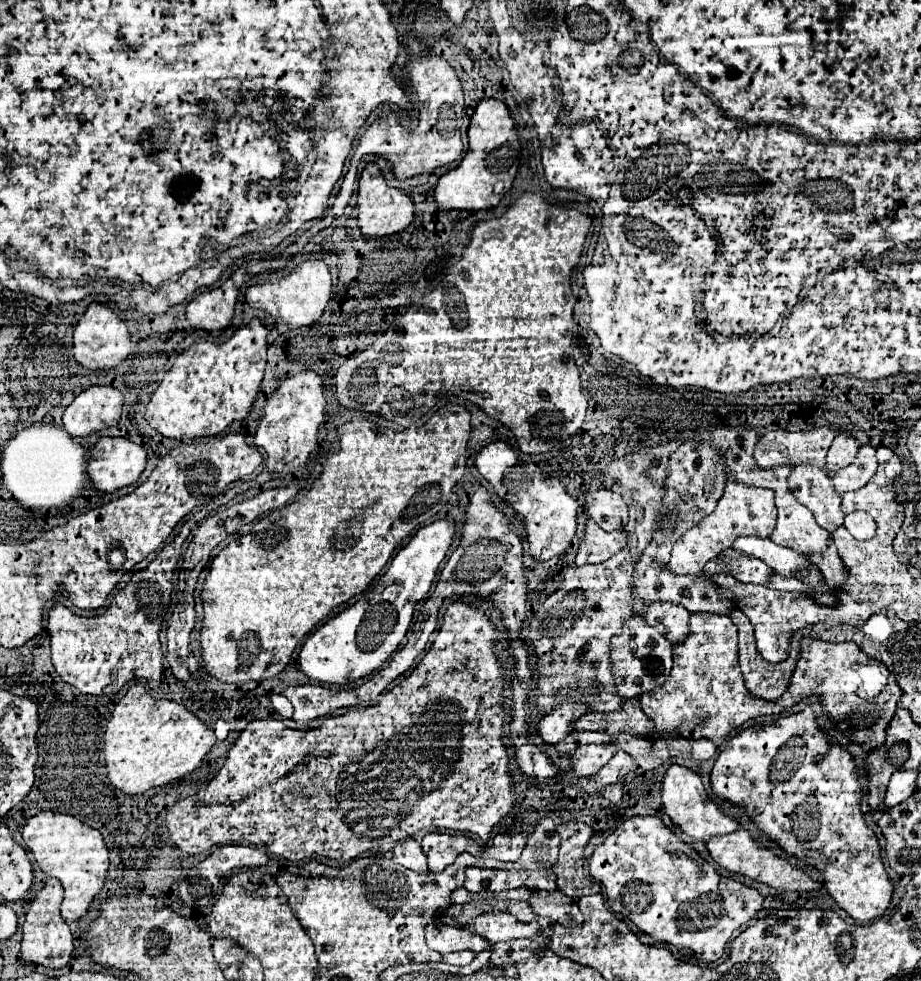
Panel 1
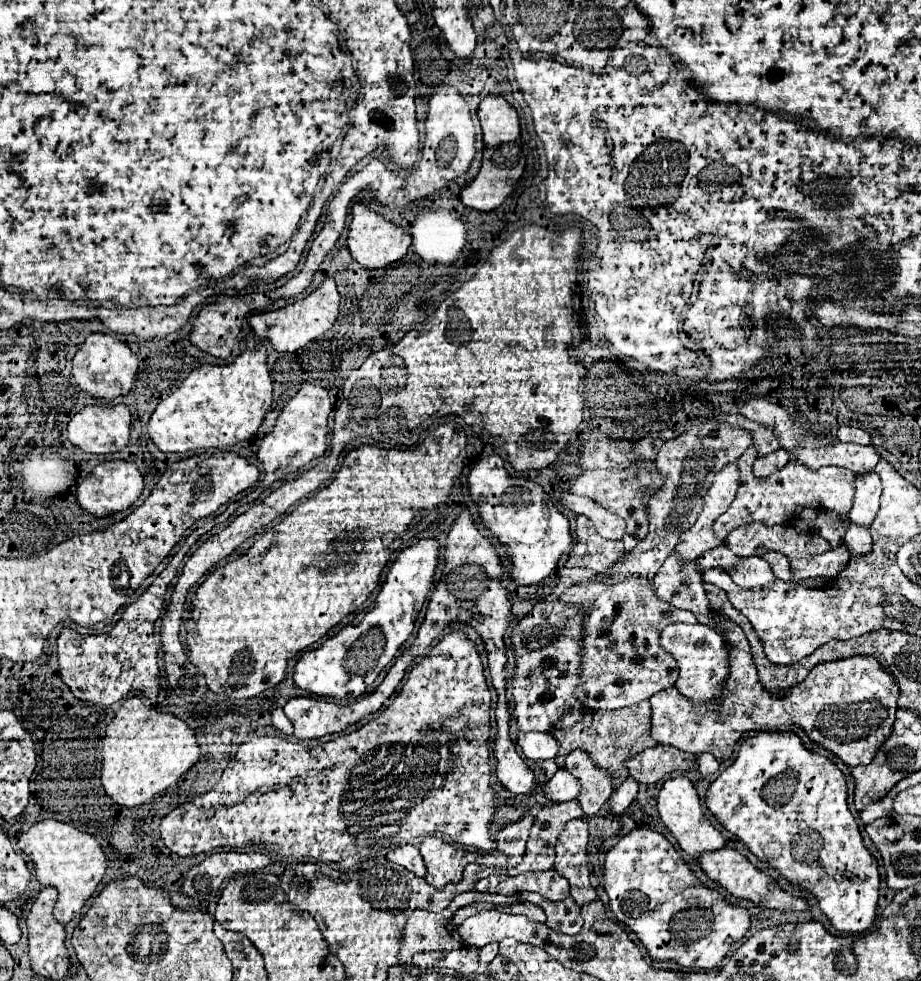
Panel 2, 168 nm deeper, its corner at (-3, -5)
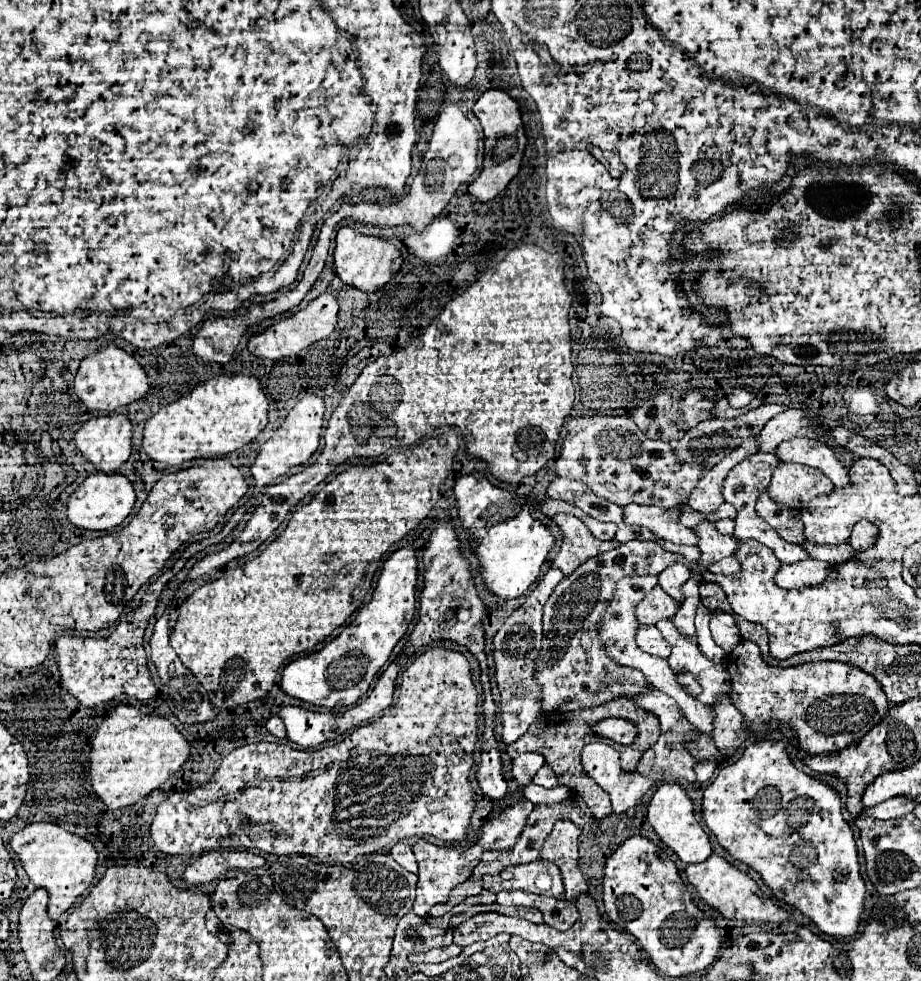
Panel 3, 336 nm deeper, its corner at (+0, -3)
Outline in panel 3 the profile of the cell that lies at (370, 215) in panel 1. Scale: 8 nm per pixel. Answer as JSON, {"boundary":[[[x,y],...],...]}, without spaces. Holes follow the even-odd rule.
{"boundary":[[[340,228],[334,250],[334,272],[344,284],[358,288],[366,294],[376,292],[392,280],[392,276],[400,270],[400,264],[402,264],[402,254],[390,240],[364,236],[354,228]]]}

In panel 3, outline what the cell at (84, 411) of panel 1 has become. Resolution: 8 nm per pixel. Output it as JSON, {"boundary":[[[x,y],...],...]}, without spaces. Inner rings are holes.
{"boundary":[[[124,414],[92,418],[76,432],[74,444],[98,472],[116,474],[132,452],[132,424]]]}

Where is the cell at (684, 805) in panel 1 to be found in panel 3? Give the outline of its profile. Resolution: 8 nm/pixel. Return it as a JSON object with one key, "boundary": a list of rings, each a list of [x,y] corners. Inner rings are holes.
{"boundary":[[[662,784],[654,792],[654,796],[648,804],[648,820],[654,828],[654,832],[658,834],[658,838],[672,852],[676,852],[684,864],[700,864],[712,854],[710,840],[706,836],[706,832],[702,830],[702,826],[694,818],[694,806],[692,806],[688,794],[678,784]]]}

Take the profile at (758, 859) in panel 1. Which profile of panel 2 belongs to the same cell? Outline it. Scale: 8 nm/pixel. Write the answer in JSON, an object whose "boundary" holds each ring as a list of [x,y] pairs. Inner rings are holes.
{"boundary":[[[721,848],[717,852],[703,852],[701,858],[701,868],[707,872],[707,876],[715,882],[719,882],[727,892],[731,892],[737,898],[751,900],[763,908],[779,908],[779,910],[807,910],[807,900],[801,896],[793,896],[785,892],[777,880],[769,878],[763,870],[755,868],[743,854],[739,854],[735,848]]]}

